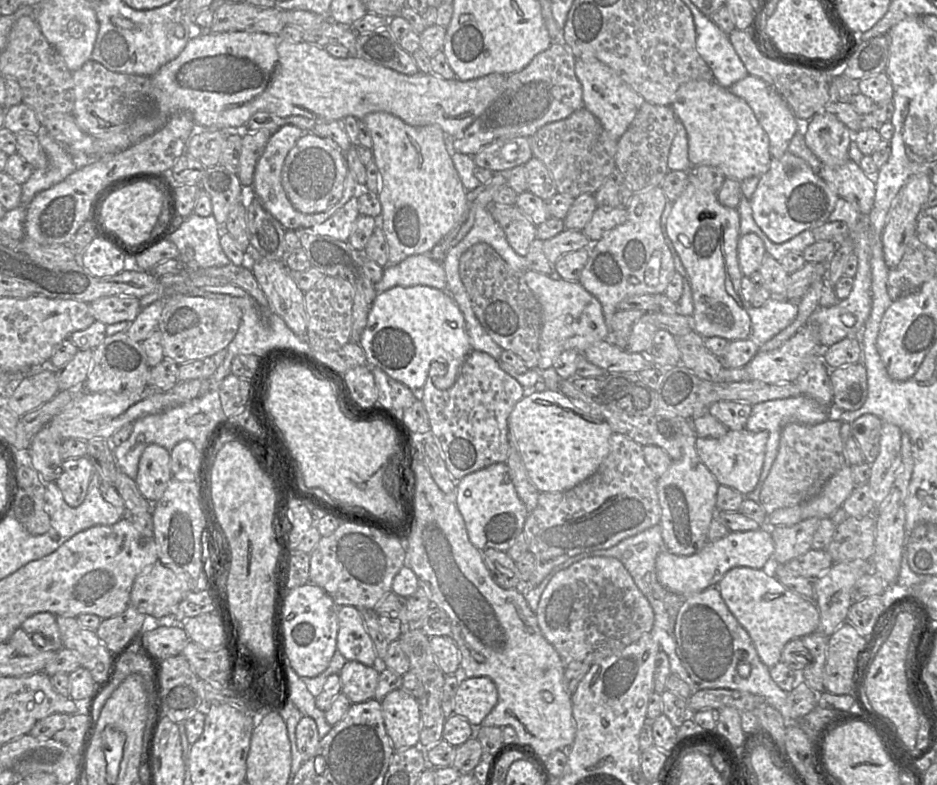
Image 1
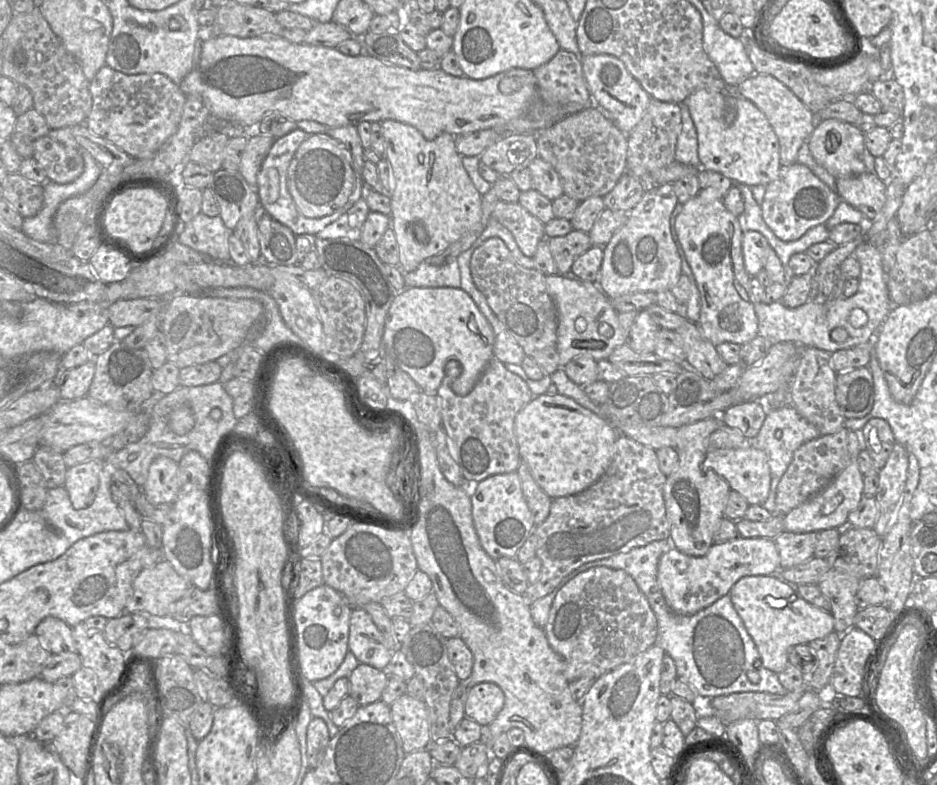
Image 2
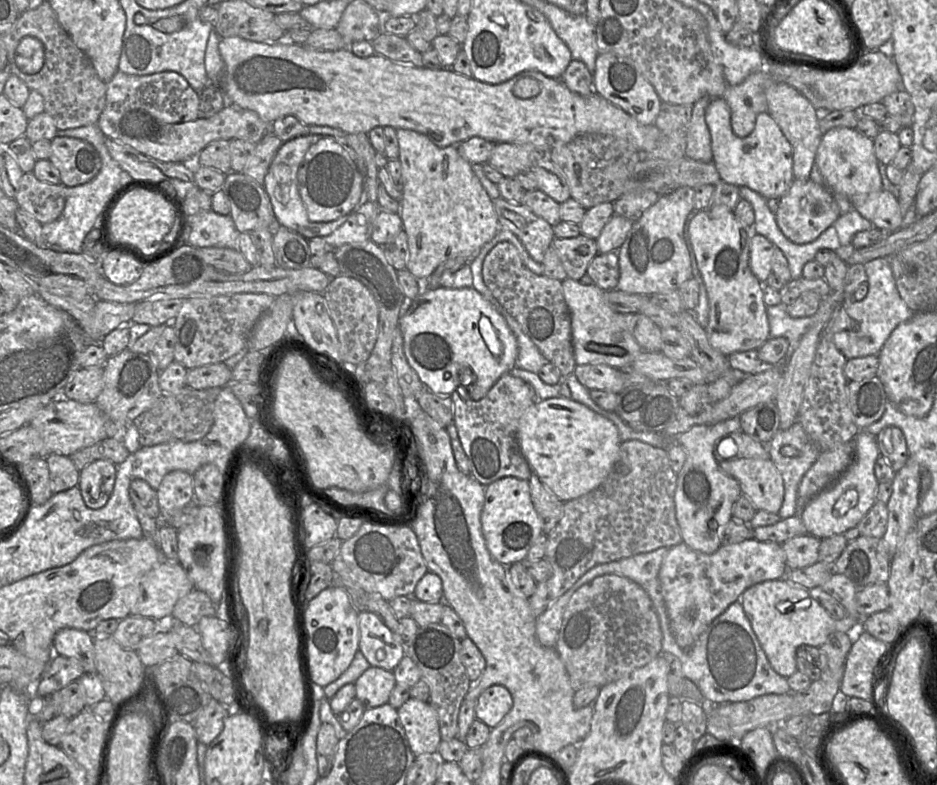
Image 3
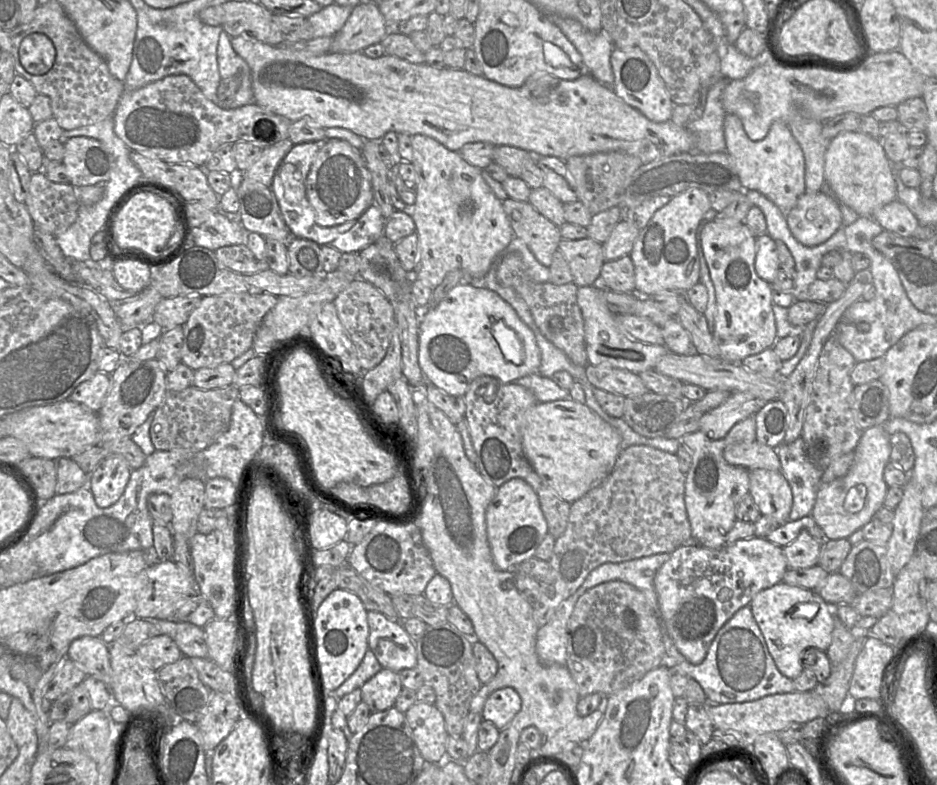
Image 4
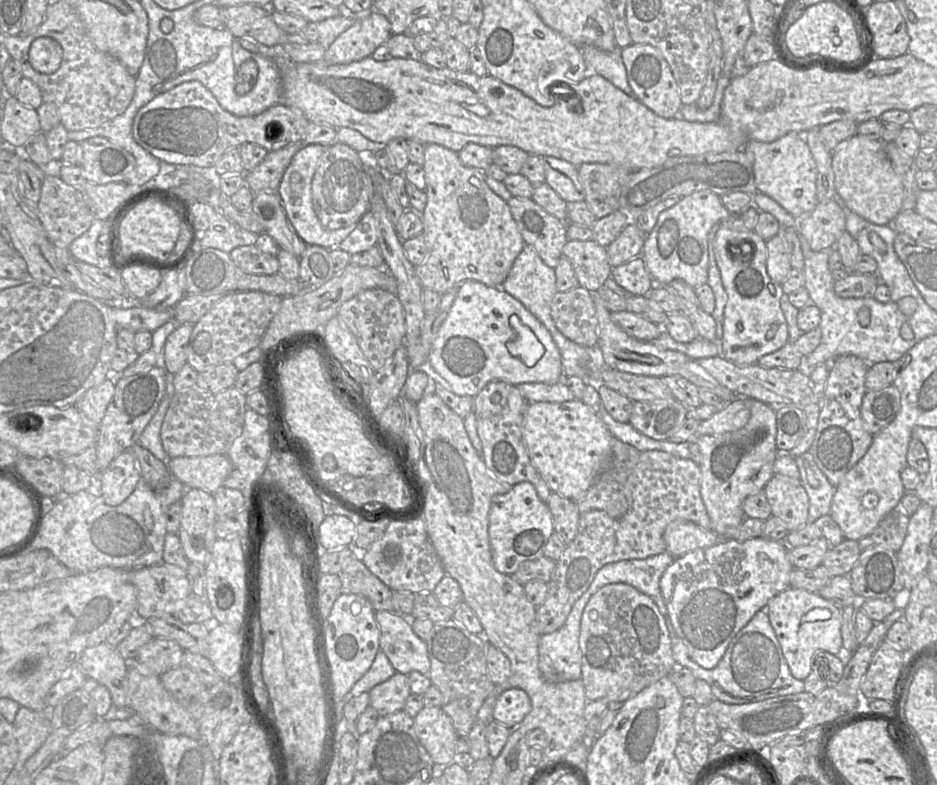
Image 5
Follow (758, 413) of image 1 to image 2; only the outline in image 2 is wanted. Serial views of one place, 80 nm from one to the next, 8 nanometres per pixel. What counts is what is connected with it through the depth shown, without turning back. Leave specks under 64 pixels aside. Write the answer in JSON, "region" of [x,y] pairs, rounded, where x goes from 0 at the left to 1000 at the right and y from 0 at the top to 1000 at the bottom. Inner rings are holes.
{"region":[[[844,515],[820,522],[808,557],[803,562],[805,562],[819,581],[823,603],[823,628],[815,645],[824,655],[826,654],[827,625],[829,617],[844,590],[846,576],[857,564],[874,555],[875,552],[873,546],[853,529]]]}

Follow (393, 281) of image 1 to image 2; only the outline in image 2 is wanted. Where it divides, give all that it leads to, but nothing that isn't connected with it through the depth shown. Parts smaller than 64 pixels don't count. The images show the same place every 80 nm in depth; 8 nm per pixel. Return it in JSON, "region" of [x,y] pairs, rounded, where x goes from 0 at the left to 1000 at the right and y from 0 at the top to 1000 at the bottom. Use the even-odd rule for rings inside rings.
{"region":[[[453,331],[442,345],[431,348],[433,367],[492,366],[492,348],[488,332],[476,338],[462,338]]]}

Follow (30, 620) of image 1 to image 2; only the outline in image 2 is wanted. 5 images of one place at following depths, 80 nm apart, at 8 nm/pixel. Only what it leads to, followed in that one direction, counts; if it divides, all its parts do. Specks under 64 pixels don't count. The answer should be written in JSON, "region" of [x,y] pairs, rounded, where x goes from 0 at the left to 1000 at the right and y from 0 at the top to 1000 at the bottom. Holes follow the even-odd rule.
{"region":[[[57,785],[48,786],[37,800],[36,809],[55,834],[80,831],[77,799]]]}

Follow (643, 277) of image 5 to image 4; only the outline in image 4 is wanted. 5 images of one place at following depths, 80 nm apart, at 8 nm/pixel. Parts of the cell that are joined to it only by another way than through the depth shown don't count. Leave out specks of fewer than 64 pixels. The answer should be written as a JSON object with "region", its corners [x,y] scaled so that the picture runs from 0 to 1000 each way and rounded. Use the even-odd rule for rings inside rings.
{"region":[[[671,326],[646,332],[639,357],[644,366],[650,369],[666,373],[679,372],[677,338]]]}

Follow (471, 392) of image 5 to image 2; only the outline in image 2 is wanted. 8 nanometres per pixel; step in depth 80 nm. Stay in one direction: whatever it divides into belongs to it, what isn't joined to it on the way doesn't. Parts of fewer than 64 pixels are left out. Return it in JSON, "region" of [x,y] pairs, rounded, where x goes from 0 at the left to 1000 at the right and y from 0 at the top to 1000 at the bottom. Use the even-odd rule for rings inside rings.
{"region":[[[442,366],[442,367],[432,367],[431,369],[425,372],[425,375],[420,380],[415,392],[409,423],[409,438],[410,438],[411,451],[415,456],[417,456],[428,471],[432,473],[441,482],[441,484],[448,493],[449,498],[453,498],[460,503],[466,502],[466,496],[470,493],[475,478],[475,466],[477,461],[480,459],[488,459],[493,465],[492,478],[488,480],[481,489],[482,498],[485,498],[487,502],[491,504],[497,504],[498,502],[501,502],[506,496],[518,468],[526,456],[528,433],[529,428],[526,417],[519,406],[517,400],[513,397],[513,395],[506,385],[504,378],[496,369],[492,367],[481,367],[481,366],[464,366],[464,367]]]}

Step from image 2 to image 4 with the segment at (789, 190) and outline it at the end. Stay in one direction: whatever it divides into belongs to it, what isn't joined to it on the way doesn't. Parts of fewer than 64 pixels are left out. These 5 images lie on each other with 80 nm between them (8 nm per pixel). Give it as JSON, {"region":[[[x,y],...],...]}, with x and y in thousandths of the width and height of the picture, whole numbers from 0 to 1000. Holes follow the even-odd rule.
{"region":[[[878,242],[859,245],[838,275],[845,299],[859,313],[882,308],[899,288],[892,256]]]}

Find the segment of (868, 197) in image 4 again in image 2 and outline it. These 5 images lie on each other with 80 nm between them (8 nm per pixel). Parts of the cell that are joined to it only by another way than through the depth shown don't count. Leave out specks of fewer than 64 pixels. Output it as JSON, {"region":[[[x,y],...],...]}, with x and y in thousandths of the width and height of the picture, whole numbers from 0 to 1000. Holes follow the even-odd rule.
{"region":[[[892,152],[872,154],[861,178],[862,190],[870,203],[890,227],[905,225],[926,219],[920,204],[924,190],[922,172],[912,159]]]}

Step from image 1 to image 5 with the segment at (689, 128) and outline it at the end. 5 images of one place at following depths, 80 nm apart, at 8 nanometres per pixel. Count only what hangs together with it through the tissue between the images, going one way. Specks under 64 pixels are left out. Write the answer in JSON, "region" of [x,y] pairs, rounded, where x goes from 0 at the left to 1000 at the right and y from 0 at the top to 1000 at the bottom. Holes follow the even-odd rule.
{"region":[[[842,168],[821,182],[799,177],[794,185],[794,194],[804,205],[809,245],[828,256],[846,276],[861,274],[869,268],[873,259],[872,213],[857,169]]]}

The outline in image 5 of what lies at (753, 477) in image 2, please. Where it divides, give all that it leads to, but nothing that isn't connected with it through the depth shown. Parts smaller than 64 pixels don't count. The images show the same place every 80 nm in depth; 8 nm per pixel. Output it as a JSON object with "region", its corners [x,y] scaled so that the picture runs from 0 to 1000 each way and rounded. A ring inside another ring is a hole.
{"region":[[[827,604],[814,625],[823,646],[823,657],[831,660],[841,678],[863,666],[863,634],[853,611]]]}

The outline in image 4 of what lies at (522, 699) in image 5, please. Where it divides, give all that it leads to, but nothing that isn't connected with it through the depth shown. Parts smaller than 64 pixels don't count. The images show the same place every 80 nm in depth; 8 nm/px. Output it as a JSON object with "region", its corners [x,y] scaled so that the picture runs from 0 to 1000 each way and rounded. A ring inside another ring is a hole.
{"region":[[[546,875],[525,882],[515,899],[515,917],[525,920],[533,930],[538,929],[556,903],[556,889]]]}

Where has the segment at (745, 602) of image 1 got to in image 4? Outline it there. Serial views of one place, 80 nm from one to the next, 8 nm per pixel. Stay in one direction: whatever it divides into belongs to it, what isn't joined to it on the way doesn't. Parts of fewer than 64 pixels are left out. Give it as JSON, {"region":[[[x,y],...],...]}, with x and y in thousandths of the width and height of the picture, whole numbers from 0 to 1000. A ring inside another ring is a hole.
{"region":[[[837,740],[808,755],[799,769],[830,854],[840,864],[851,864],[858,852],[856,833],[862,825],[882,831],[890,801],[889,775],[869,752]]]}

